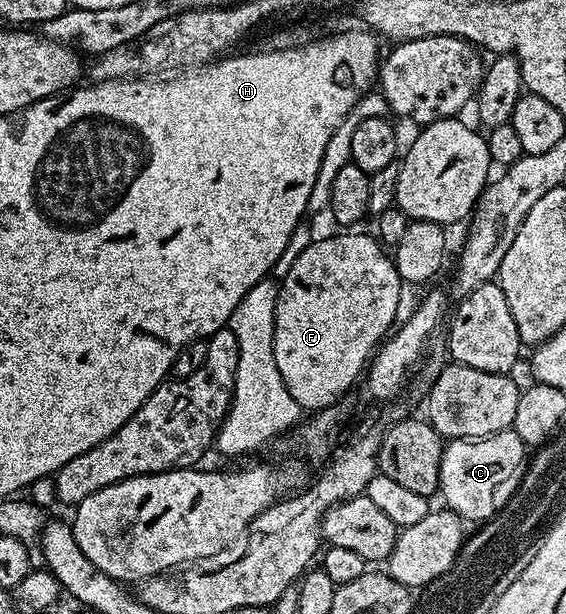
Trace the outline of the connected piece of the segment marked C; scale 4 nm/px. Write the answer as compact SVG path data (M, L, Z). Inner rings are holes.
M512 427L480 439L453 439L441 450L439 497L466 522L485 523L513 499L527 468L527 446Z

